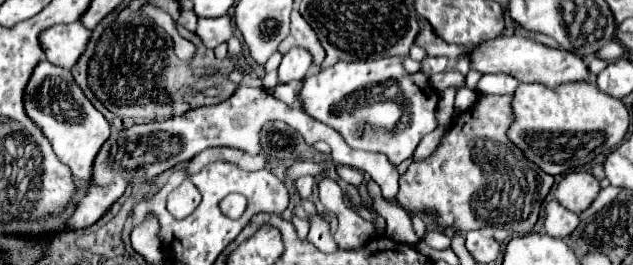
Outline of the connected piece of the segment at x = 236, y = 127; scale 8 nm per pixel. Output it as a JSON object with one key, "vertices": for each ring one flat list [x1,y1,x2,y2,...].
{"vertices":[[237,86,237,90,223,102,213,104,213,106,201,106,195,110,189,110,181,116,163,120,163,122,149,122,149,124,135,124,127,130,117,132,117,140,111,136,105,146,101,146,95,162,93,162,93,182,89,182,87,194,75,204,73,214,67,220,67,230,85,230,93,226,121,194,117,194,117,176,125,178,129,184,135,182,151,182,165,170,171,170,177,164,189,162,193,156,203,152,205,148,215,148,215,146,227,146,227,148,237,148,247,154,259,154,259,130,265,122,271,120,285,120,289,126,293,126,307,144,317,144,317,142,327,142,333,150,333,160,351,168,357,168,365,172,367,176,375,178,379,184,387,180,389,186,385,186,383,198,393,202,399,192,399,172,397,168,385,158,385,154,373,154,373,152,361,152,353,150,347,146,347,142,337,134,337,130,313,120,307,116,301,108,289,108,277,98,273,98,267,90,261,88,247,88,247,86]]}

